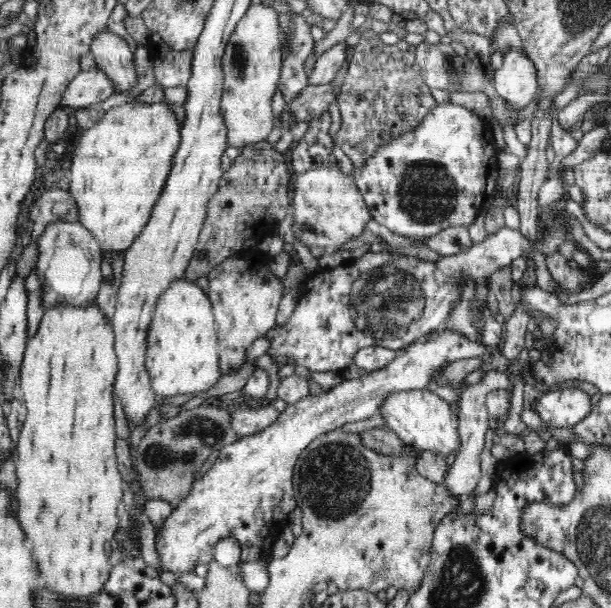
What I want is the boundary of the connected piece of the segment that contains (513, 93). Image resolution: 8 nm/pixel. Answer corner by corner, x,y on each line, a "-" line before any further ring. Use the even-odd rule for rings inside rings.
508,47
502,66
494,70
493,85
511,112
522,112
538,91
537,70
524,48

